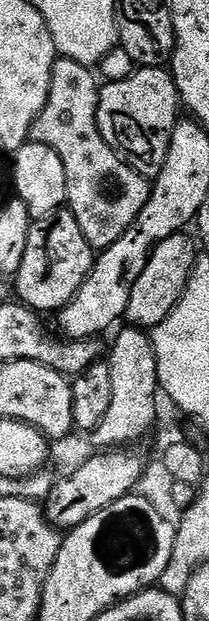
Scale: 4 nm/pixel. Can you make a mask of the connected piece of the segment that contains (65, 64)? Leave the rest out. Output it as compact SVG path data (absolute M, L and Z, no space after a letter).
M57 58L50 74L50 94L42 114L34 122L33 144L45 144L62 158L66 166L67 207L74 214L86 242L93 250L103 250L118 242L142 214L142 206L152 193L149 177L132 169L120 153L113 150L98 130L98 102L101 85L87 64Z

